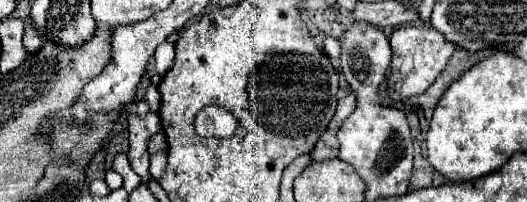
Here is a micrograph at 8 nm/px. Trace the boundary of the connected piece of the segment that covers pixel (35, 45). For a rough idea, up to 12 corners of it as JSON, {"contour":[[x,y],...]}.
{"contour":[[27,19],[25,43],[27,53],[39,51],[43,37]]}

